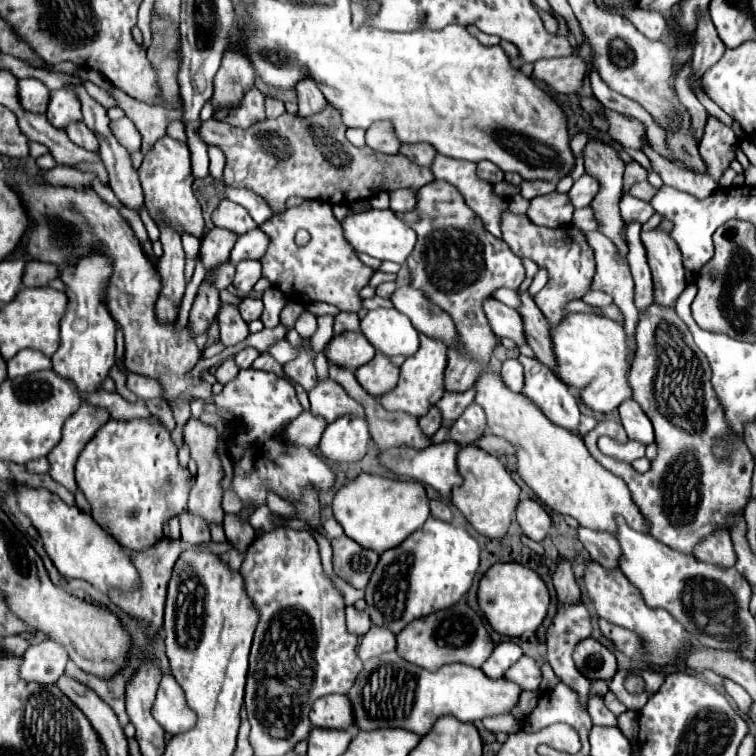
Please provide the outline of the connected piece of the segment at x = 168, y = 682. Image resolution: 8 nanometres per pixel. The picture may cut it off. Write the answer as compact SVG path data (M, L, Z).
M163 676L157 690L153 716L169 734L183 734L195 726L195 714L187 708L185 692L173 676Z

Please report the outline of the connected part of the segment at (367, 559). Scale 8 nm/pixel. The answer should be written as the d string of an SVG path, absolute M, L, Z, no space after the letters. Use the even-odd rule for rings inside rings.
M347 536L331 538L331 548L333 548L333 570L337 572L337 576L341 576L353 588L363 590L379 560L379 554L361 548L355 540Z

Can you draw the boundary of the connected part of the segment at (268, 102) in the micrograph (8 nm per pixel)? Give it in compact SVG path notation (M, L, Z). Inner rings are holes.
M267 96L267 98L265 98L265 112L267 112L269 118L275 118L275 116L281 116L281 114L285 112L285 106L283 106L281 100Z

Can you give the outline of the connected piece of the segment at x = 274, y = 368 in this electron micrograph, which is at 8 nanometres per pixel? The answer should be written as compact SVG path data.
M268 352L261 353L251 367L257 370L273 372L277 374L277 376L283 378L286 377L285 374L283 374L283 366L280 366L280 364Z

